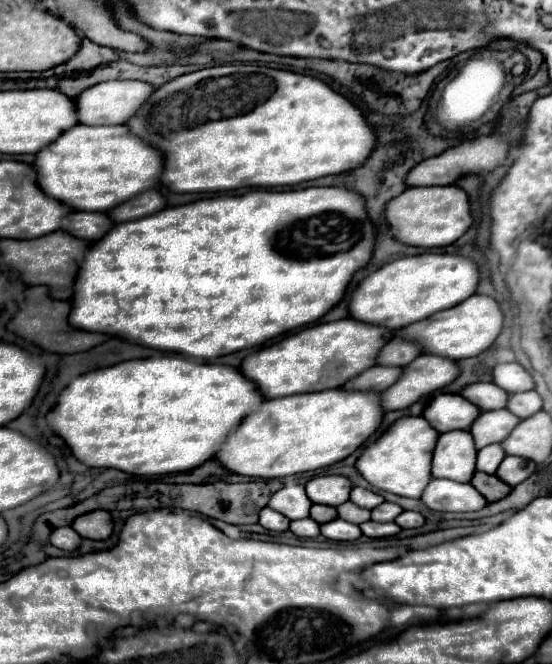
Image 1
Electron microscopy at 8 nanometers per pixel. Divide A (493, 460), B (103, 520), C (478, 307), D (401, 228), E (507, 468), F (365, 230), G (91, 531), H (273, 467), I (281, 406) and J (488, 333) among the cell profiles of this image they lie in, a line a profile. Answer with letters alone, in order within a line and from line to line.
A
B G
C J
D
E
F
H I

